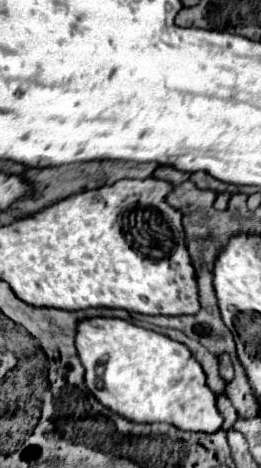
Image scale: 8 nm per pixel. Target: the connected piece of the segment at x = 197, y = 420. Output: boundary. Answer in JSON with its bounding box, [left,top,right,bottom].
[76,318,222,432]

